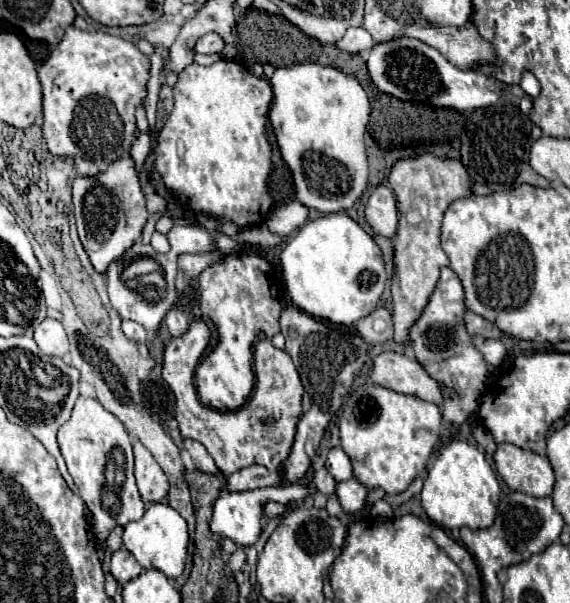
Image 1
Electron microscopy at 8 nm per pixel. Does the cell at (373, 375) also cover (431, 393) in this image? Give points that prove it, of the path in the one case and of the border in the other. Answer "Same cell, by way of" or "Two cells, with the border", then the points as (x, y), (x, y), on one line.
Same cell, by way of (387, 374)

